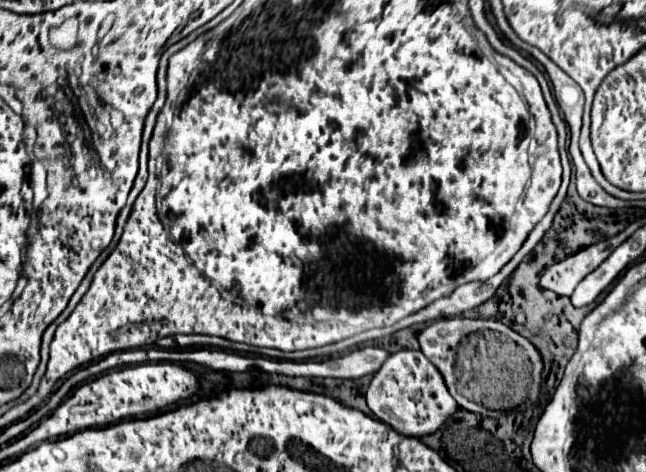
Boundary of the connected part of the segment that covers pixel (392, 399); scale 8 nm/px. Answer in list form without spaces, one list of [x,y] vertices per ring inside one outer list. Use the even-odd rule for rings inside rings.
[[[400,350],[390,354],[382,368],[374,372],[366,390],[366,402],[376,418],[390,424],[400,434],[416,438],[440,430],[458,410],[458,404],[450,396],[444,378],[420,350]]]

